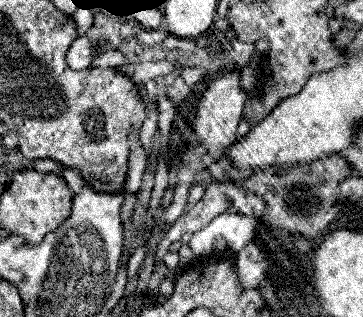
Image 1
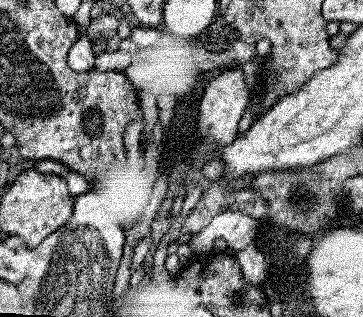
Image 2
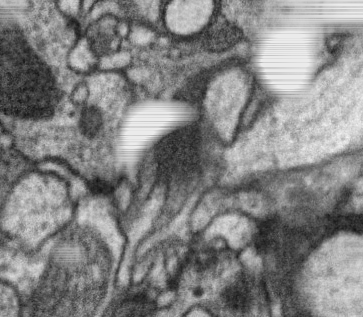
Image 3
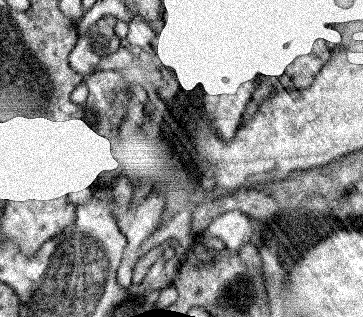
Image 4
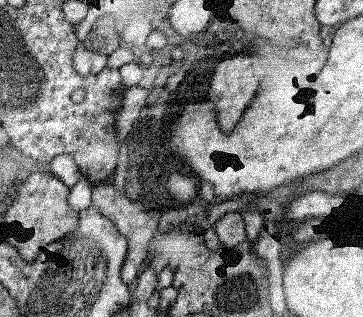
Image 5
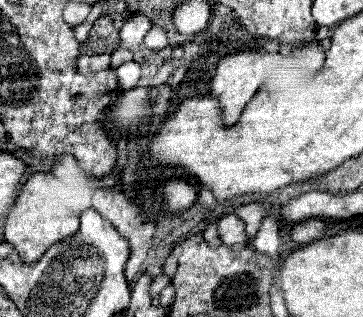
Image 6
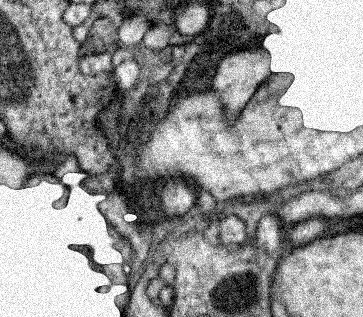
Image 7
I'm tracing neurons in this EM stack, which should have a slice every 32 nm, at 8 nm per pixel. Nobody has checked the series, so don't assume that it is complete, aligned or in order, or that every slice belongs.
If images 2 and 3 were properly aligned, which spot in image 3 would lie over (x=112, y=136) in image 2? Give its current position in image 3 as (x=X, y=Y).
(x=112, y=136)

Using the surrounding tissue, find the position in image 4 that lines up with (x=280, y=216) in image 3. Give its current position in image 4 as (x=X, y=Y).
(x=280, y=216)

